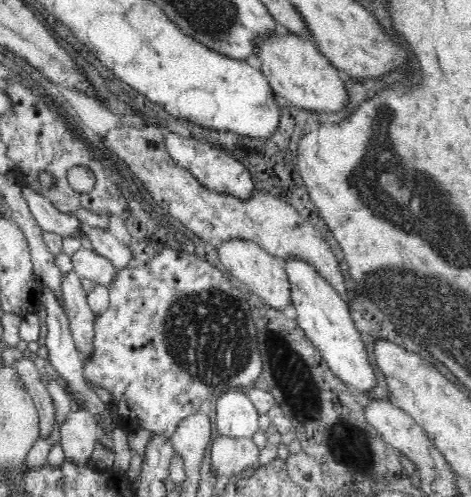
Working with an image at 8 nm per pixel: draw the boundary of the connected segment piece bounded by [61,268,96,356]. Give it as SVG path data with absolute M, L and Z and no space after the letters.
M72 268L62 276L62 292L66 303L69 328L76 349L83 356L93 353L93 336L96 315L88 305L88 293L82 287L81 277Z

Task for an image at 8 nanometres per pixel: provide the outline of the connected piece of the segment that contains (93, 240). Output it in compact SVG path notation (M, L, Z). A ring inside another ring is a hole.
M88 227L85 234L89 247L96 253L100 253L100 256L108 257L118 270L126 268L130 259L133 258L131 249L118 240L110 231Z

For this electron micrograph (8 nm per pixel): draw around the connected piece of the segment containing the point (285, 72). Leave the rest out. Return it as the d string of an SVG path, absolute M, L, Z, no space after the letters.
M281 29L274 38L260 44L256 57L261 62L260 70L264 73L272 90L286 98L293 106L310 112L343 114L348 104L348 93L344 81L338 75L338 69L319 51L315 43L305 37Z

